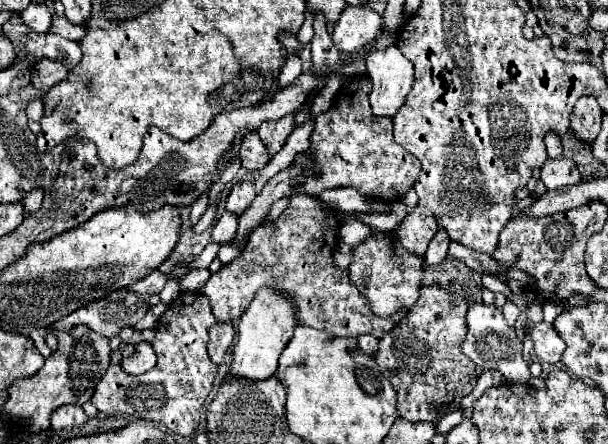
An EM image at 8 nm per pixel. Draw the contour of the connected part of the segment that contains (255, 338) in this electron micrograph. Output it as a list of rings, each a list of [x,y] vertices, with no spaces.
[[[261,289],[249,309],[239,319],[239,339],[233,347],[233,361],[229,365],[229,375],[235,379],[253,379],[263,381],[271,379],[277,371],[277,361],[281,357],[281,351],[293,337],[293,331],[297,327],[297,321],[293,317],[291,301],[271,289]]]

